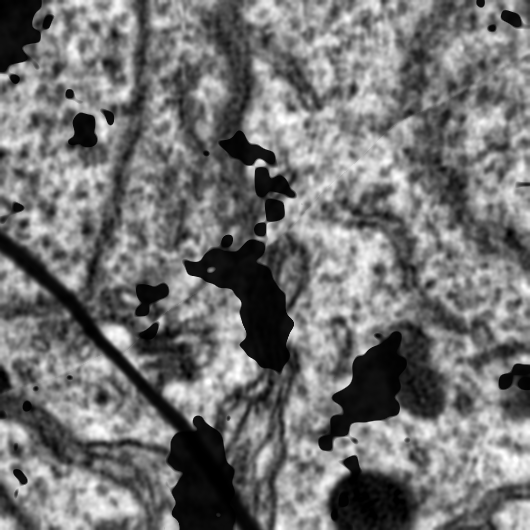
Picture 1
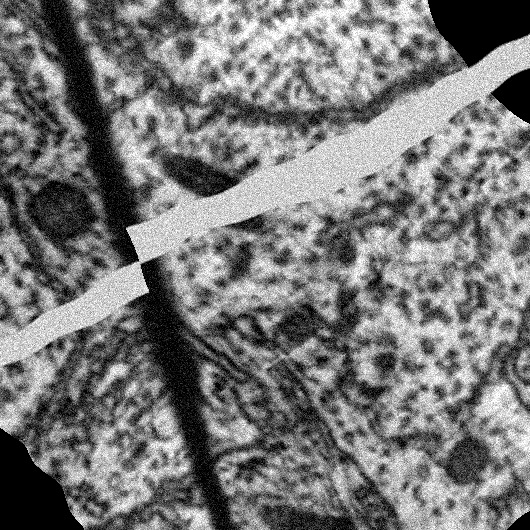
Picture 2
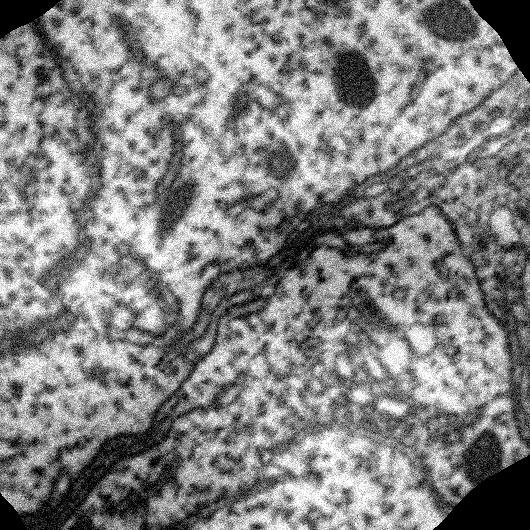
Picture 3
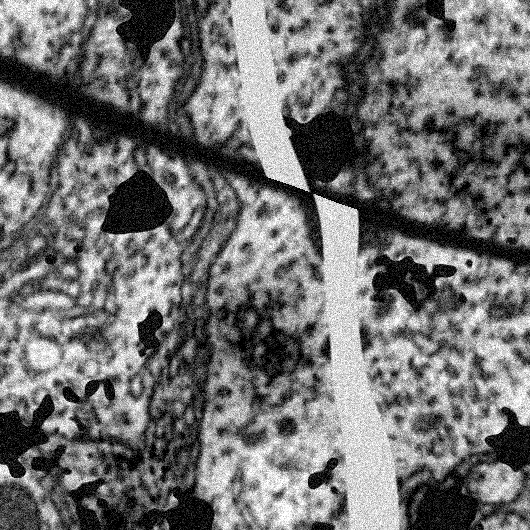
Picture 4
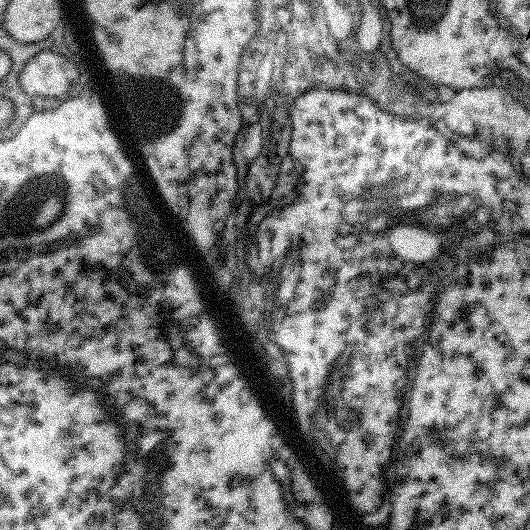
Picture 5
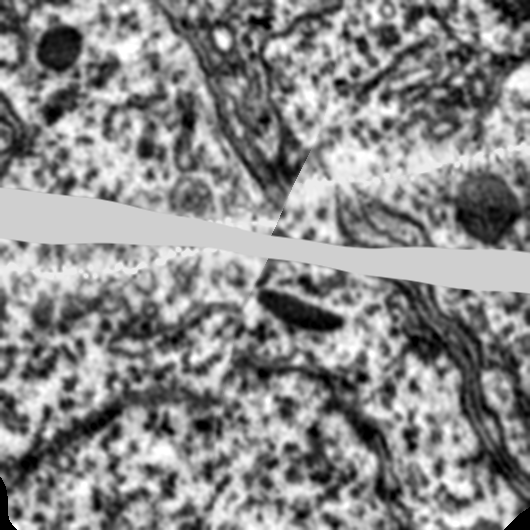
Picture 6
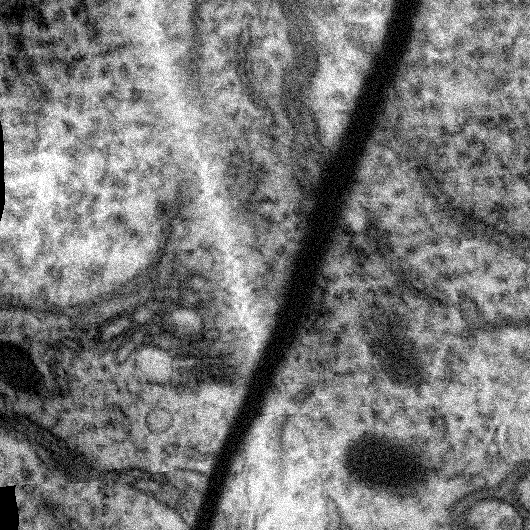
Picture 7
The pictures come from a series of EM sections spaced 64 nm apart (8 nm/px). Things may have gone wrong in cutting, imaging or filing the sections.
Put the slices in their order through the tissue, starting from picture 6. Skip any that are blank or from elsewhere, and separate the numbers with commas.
6, 2, 4, 3, 7, 1, 5

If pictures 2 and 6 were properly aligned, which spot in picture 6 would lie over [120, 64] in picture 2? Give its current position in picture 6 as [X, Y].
[364, 420]

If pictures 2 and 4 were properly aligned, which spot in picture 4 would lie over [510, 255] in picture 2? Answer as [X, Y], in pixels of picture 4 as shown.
[478, 414]

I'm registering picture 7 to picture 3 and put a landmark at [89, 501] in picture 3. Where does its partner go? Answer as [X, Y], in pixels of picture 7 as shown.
[272, 6]

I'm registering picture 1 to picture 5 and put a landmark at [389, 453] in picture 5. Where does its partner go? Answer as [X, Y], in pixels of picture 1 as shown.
[138, 137]

